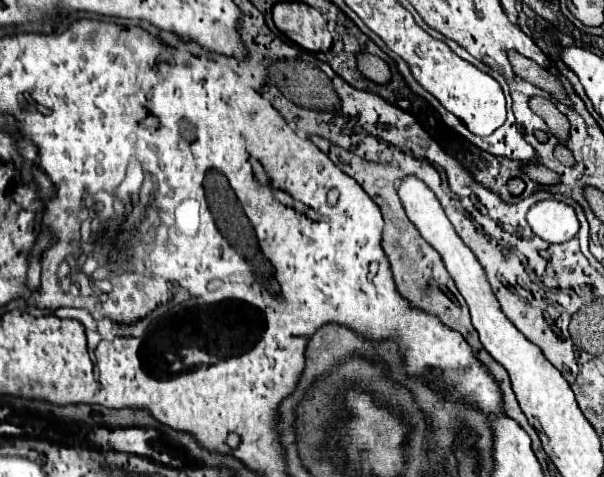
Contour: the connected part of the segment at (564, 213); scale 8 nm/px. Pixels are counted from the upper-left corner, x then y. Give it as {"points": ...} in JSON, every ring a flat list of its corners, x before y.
{"points":[[553,198,535,202,527,212,527,222,539,238,551,244,567,242,579,232,575,210,569,204]]}

